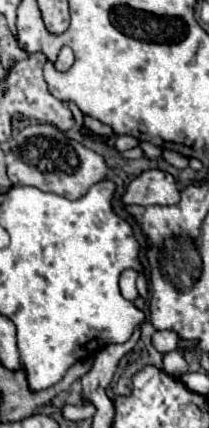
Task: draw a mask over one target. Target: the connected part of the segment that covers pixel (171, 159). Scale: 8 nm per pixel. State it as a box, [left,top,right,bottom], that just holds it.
[162,150,189,169]

